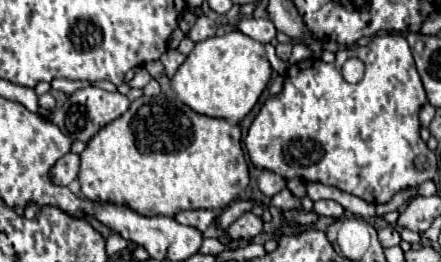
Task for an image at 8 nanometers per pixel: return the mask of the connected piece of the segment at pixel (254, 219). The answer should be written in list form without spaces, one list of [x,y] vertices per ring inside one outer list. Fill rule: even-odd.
[[[245,212],[241,214],[227,230],[225,236],[231,240],[241,240],[241,242],[249,242],[255,236],[259,236],[263,232],[263,222],[259,216],[255,216],[253,212]]]

